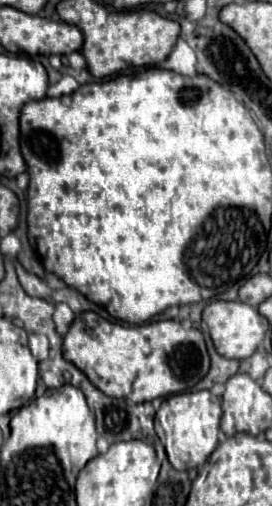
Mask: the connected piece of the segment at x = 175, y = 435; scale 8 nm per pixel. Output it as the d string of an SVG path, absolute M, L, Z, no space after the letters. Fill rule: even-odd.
M209 390L173 394L163 400L154 419L156 434L163 446L169 462L175 470L189 470L201 466L217 446L221 420L221 400Z

